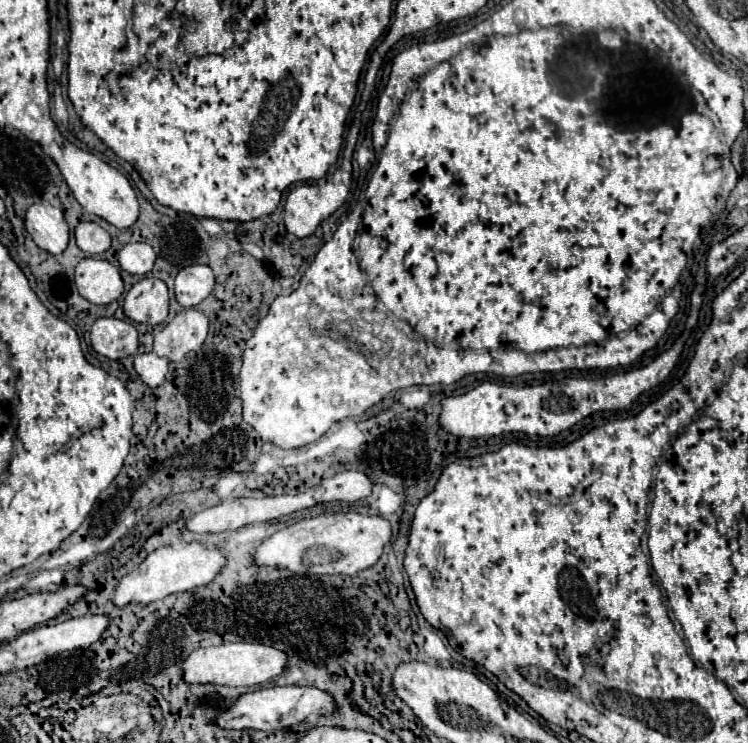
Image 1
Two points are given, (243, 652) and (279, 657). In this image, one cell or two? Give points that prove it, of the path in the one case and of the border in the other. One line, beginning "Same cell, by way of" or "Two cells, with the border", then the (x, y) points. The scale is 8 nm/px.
Same cell, by way of (261, 652)

